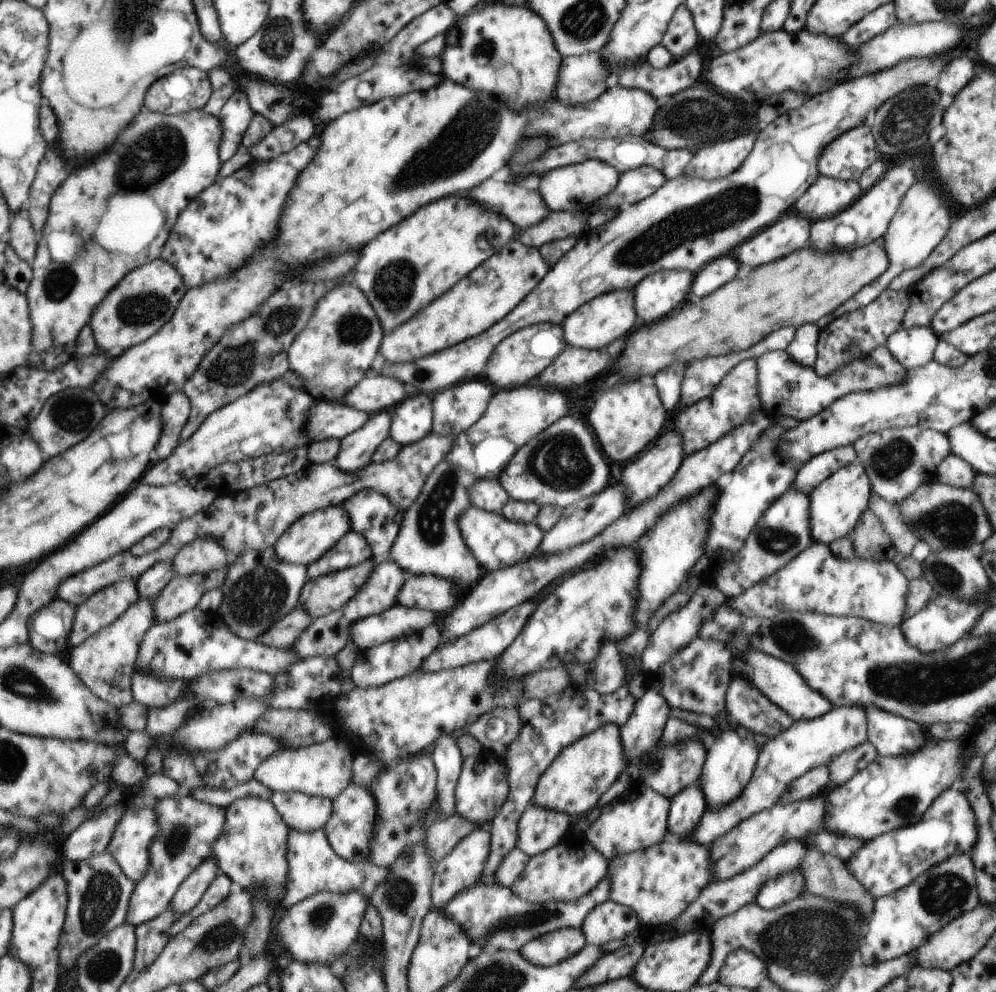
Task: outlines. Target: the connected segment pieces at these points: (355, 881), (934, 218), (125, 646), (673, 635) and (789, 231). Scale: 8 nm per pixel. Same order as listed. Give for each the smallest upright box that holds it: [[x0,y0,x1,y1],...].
[[283,828,389,909],[834,182,953,316],[70,598,157,706],[640,586,726,672],[737,211,809,266]]

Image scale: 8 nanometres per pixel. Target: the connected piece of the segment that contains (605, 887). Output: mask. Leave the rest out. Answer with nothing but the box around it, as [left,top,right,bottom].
[437,876,609,951]

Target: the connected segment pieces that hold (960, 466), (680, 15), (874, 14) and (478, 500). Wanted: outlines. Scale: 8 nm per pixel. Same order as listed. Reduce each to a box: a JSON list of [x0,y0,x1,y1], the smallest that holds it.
[[936,453,977,489],[661,4,700,59],[840,3,895,48],[467,478,509,513]]

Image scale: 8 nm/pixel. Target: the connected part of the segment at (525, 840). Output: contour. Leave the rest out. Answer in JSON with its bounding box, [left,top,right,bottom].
[516,803,570,857]

